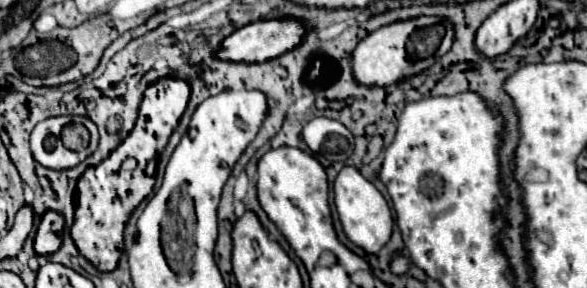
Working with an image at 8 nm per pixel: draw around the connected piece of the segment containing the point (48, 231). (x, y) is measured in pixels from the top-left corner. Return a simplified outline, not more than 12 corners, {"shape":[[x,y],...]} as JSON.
{"shape":[[56,211],[42,215],[34,249],[52,255],[62,245],[54,221],[64,221]]}

